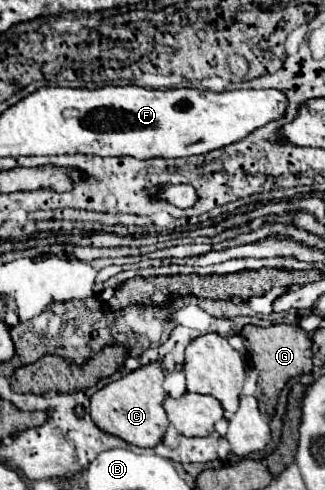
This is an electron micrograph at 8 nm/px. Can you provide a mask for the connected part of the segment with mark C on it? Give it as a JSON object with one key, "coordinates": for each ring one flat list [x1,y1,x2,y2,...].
{"coordinates":[[152,361,128,375,108,383,90,397,90,417,98,429,118,435,138,447,154,447,168,429,168,417,162,407,166,391,162,387,164,371,158,361]]}

